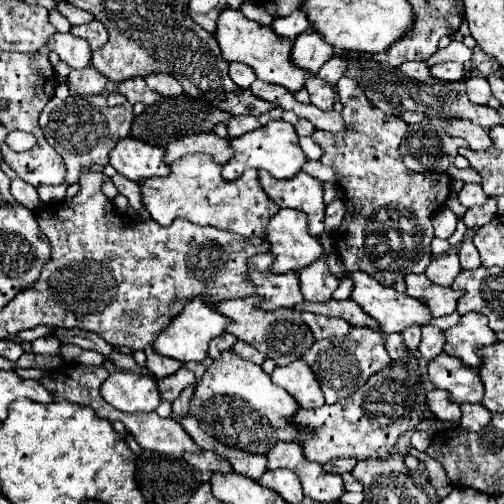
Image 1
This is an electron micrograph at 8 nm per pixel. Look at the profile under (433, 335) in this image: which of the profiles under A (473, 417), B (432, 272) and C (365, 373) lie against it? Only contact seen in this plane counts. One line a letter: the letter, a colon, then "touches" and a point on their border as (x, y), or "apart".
A: apart
B: apart
C: apart

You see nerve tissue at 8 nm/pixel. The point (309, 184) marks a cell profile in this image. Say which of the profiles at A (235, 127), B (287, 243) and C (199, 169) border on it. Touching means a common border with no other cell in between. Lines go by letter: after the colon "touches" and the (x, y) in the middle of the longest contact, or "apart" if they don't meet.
A: apart
B: touches (304, 215)
C: touches (264, 191)

